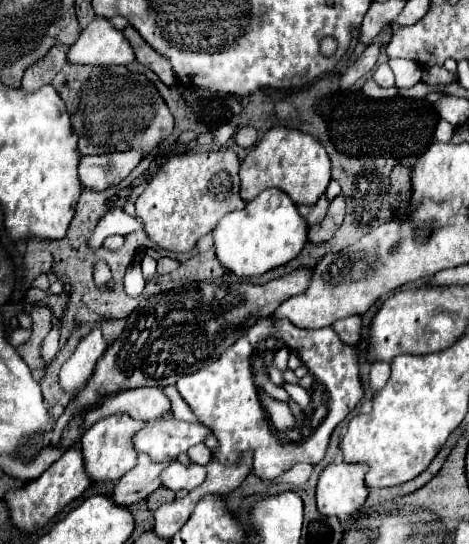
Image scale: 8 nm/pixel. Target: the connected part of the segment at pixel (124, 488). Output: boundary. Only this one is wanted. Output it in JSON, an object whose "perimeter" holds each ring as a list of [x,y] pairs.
{"perimeter":[[[139,455],[137,465],[117,481],[111,495],[113,501],[121,507],[141,503],[161,485],[159,475],[165,467],[167,463],[153,463],[147,455]]]}

